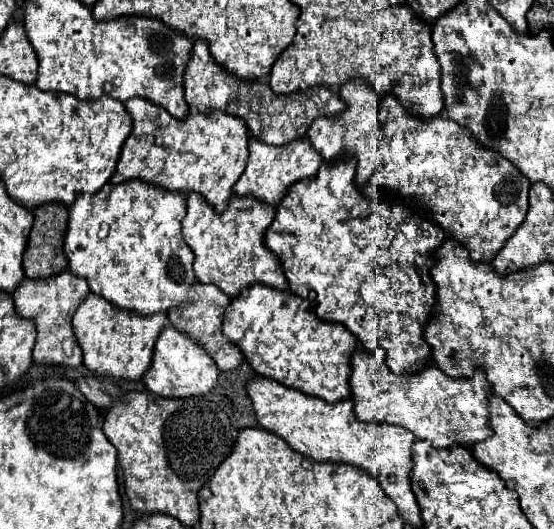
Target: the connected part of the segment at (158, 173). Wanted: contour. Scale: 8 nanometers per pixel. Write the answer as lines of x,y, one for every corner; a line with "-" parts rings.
131,98
125,102
125,108
133,118
133,130
123,144
111,182
121,184
139,178
183,194
199,192
217,212
221,212
229,202
233,184
247,166
247,124
219,110
211,110
209,114
189,112
183,120
177,120
163,106
145,98

